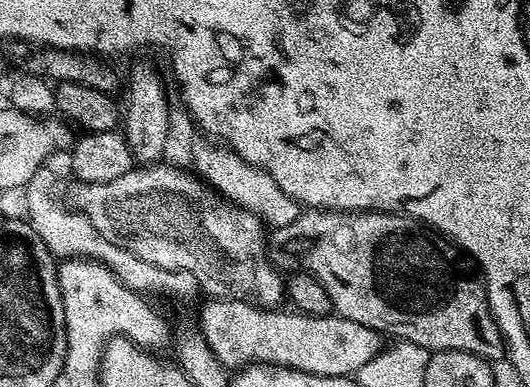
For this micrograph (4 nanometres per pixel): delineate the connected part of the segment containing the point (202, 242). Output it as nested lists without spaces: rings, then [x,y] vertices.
[[[150,163],[145,167],[135,167],[132,171],[128,171],[128,175],[120,175],[120,179],[112,179],[110,183],[75,184],[75,189],[71,193],[69,190],[68,193],[69,204],[88,219],[92,219],[92,225],[96,227],[96,231],[100,231],[100,235],[104,235],[104,239],[108,239],[108,243],[116,243],[116,247],[124,247],[128,251],[132,251],[132,255],[136,255],[148,263],[156,263],[156,267],[183,269],[191,273],[196,278],[199,290],[203,294],[207,293],[205,295],[207,298],[219,301],[243,301],[249,305],[258,305],[261,309],[279,308],[283,304],[282,301],[284,301],[284,277],[283,274],[278,274],[281,272],[268,256],[268,233],[264,228],[263,220],[238,204],[223,199],[214,189],[203,184],[193,172],[188,171],[188,173],[185,173],[182,169],[173,169],[172,166],[166,164]]]

